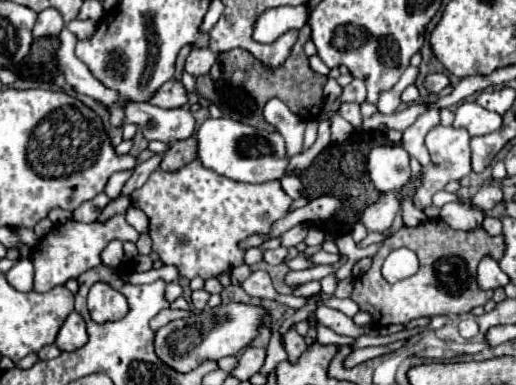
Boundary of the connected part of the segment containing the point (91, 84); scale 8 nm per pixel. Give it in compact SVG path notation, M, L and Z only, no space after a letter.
M65 28L59 34L61 40L61 48L57 54L59 60L59 70L65 74L67 82L73 86L75 92L91 96L103 104L117 104L117 100L121 100L121 96L117 96L117 92L113 92L111 88L105 88L89 70L87 66L75 56L75 42L77 38Z

